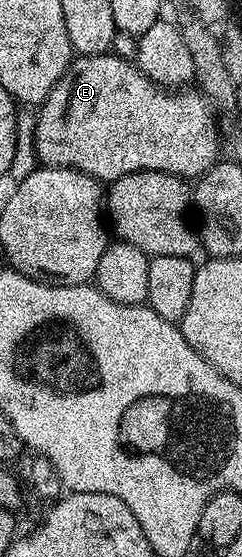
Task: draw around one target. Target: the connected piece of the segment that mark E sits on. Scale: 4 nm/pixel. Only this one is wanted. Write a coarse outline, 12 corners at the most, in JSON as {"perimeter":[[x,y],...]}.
{"perimeter":[[73,58],[39,104],[41,164],[199,177],[222,151],[199,90]]}

